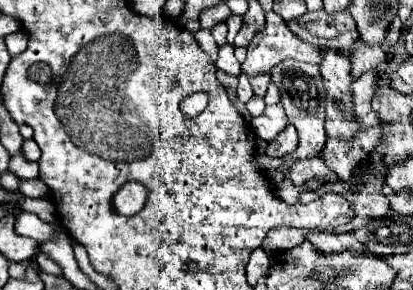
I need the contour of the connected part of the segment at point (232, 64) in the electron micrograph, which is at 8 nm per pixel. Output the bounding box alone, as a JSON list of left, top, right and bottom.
[216,43,242,77]

